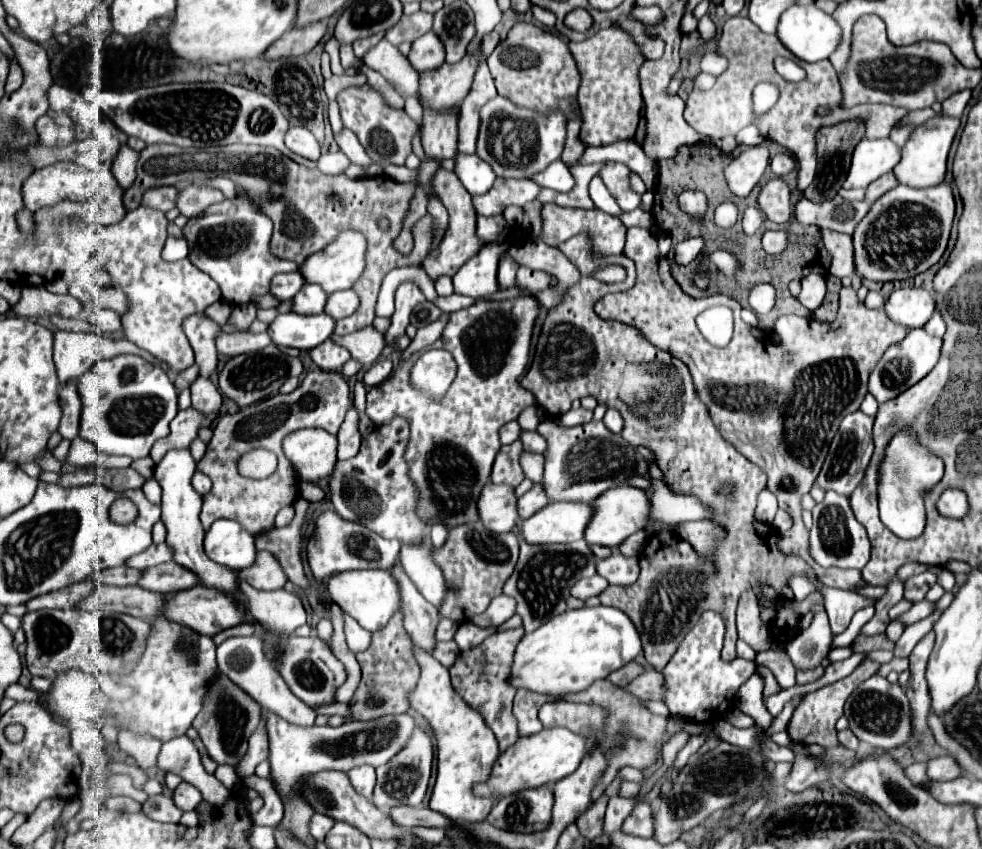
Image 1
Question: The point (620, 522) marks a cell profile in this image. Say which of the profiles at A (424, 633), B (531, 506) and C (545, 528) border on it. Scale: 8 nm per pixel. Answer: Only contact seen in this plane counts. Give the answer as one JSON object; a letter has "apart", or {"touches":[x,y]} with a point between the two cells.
{"A":"apart","B":"apart","C":{"touches":[589,521]}}

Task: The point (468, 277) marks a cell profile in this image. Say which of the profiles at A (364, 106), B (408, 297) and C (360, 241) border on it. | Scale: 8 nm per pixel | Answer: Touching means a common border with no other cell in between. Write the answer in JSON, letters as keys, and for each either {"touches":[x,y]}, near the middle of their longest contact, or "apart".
{"A":"apart","B":"apart","C":"apart"}

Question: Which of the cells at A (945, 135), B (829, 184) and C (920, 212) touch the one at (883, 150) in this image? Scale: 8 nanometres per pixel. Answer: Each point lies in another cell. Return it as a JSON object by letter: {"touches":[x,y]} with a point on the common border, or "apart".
{"A":{"touches":[898,160]},"B":{"touches":[851,161]},"C":"apart"}

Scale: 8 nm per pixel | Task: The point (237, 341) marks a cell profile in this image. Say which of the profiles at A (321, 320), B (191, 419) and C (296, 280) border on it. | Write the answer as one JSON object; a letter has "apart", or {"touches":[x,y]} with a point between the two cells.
{"A":{"touches":[271,338]},"B":"apart","C":"apart"}

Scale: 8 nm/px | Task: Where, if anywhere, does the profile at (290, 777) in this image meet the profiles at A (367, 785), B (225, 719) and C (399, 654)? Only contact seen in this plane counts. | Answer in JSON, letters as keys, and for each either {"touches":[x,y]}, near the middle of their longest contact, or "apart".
{"A":{"touches":[361,765]},"B":{"touches":[260,714]},"C":{"touches":[377,718]}}

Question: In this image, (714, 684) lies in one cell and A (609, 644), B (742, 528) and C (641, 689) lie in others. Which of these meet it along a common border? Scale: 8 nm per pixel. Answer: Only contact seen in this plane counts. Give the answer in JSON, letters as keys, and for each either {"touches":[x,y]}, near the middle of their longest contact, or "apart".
{"A":"apart","B":{"touches":[693,625]},"C":{"touches":[663,686]}}

